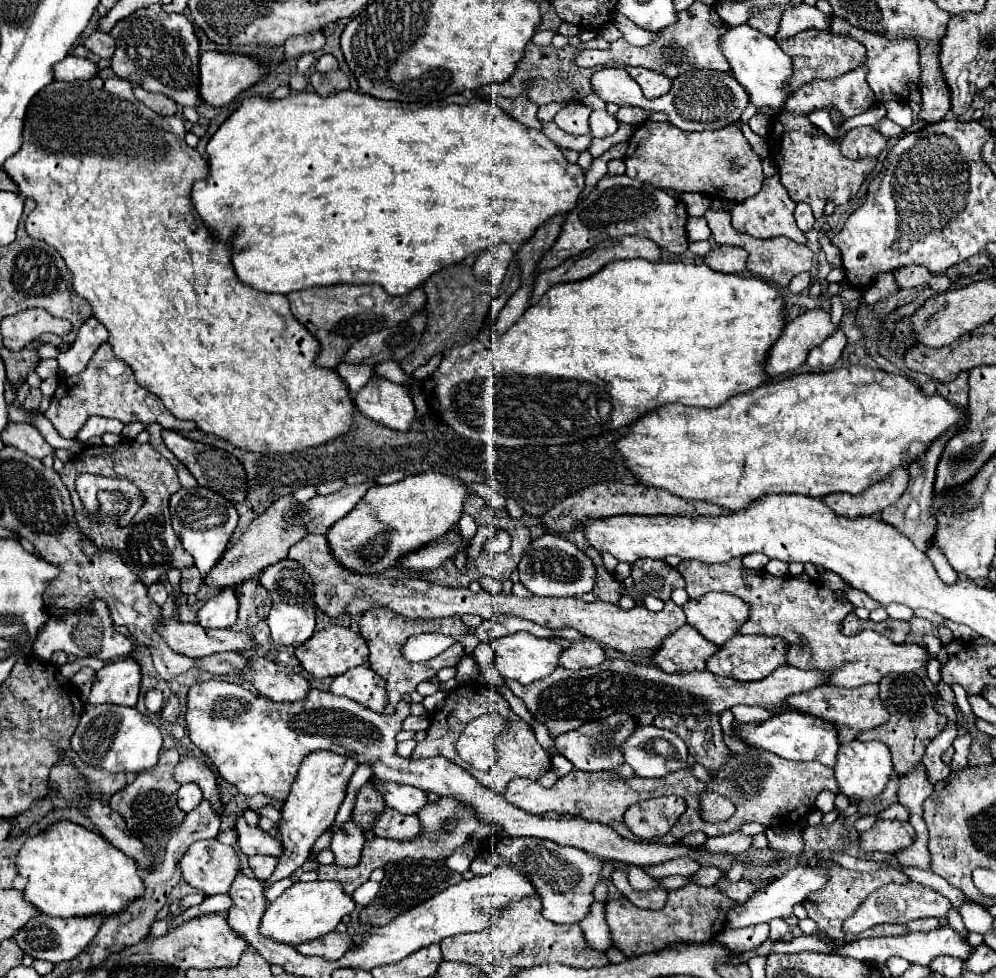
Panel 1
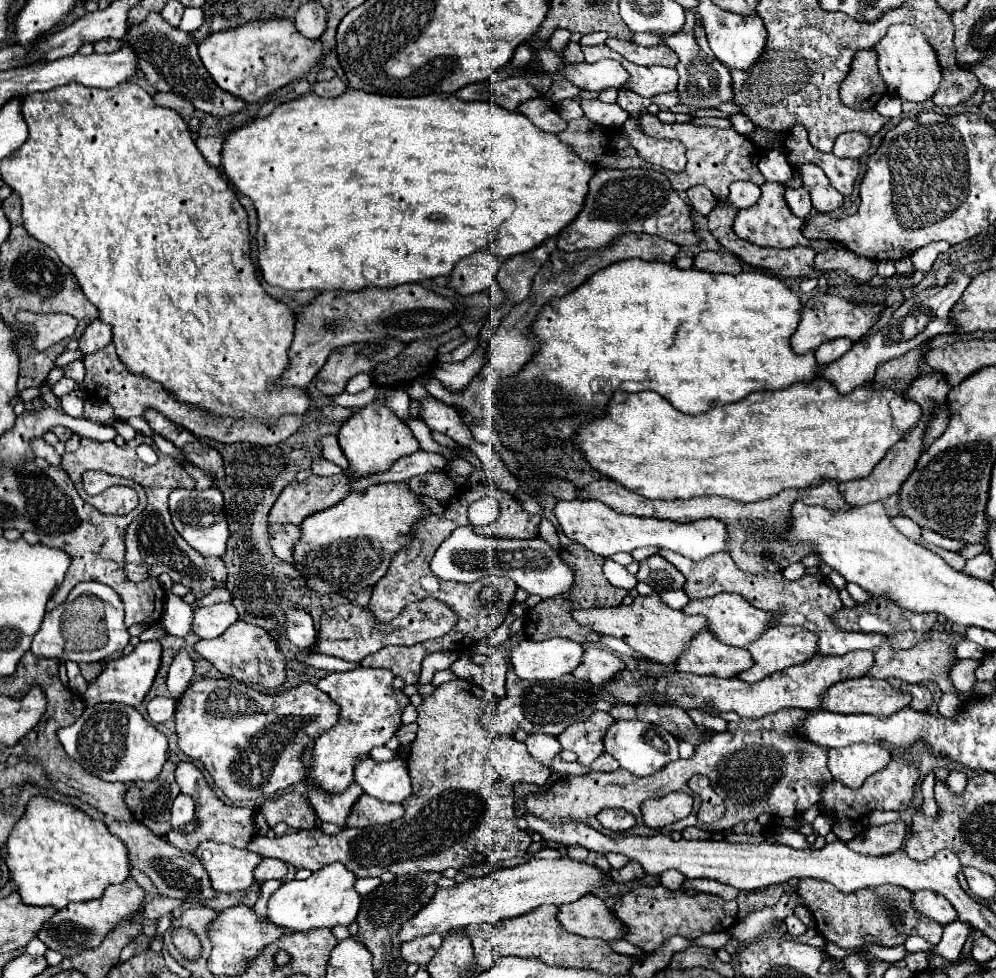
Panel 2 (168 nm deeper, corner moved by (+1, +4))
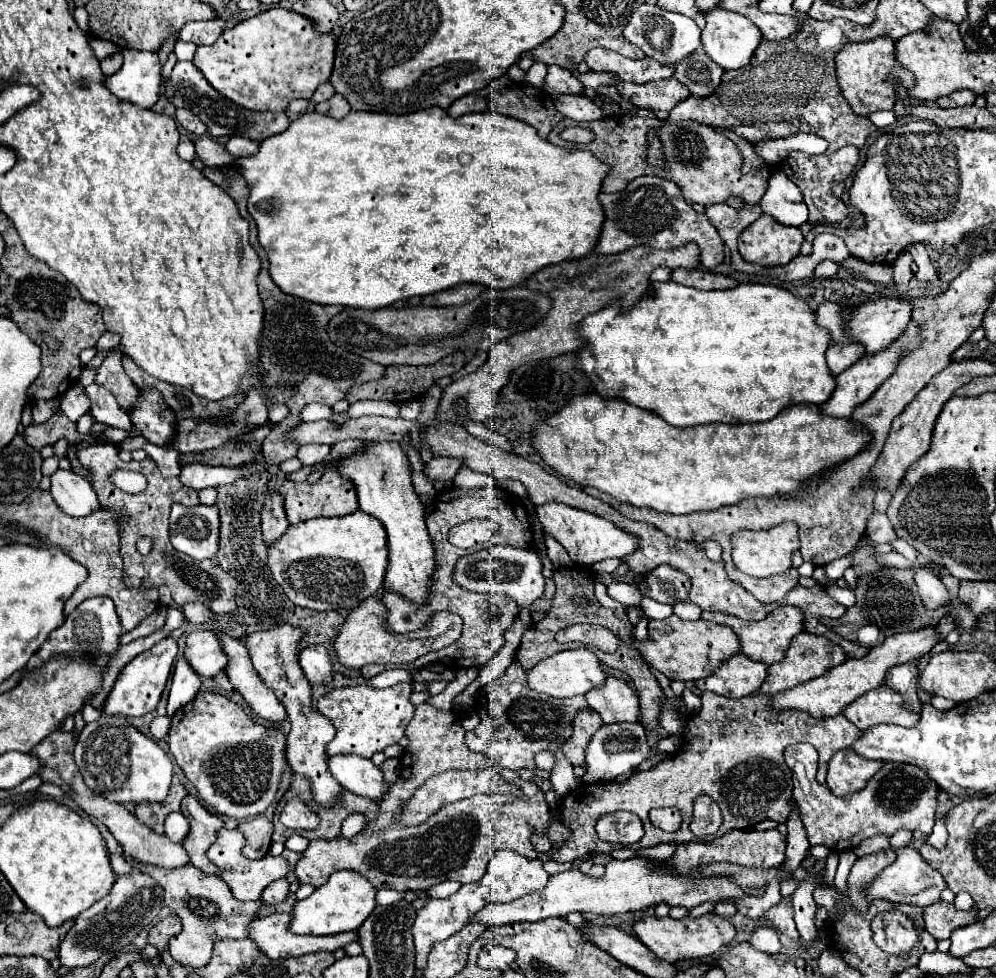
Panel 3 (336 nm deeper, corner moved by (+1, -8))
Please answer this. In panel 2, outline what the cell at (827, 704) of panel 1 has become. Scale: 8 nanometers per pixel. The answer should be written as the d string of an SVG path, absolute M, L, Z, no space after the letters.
M854 678L838 682L826 690L822 708L838 714L872 714L890 716L910 704L910 694L904 694L890 686L888 680L878 678Z

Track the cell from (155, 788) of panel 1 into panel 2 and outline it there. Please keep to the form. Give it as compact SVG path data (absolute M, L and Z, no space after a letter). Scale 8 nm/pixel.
M170 758L164 764L158 780L128 788L130 796L126 796L126 804L130 804L134 818L150 828L156 836L170 832L170 804L180 794L180 788L174 780L174 770L176 762Z

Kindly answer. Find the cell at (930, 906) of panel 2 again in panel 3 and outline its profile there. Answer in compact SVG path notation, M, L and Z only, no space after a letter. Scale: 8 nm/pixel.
M936 902L924 908L924 924L926 930L936 938L950 938L956 928L968 926L976 920L976 910L958 910L954 904Z

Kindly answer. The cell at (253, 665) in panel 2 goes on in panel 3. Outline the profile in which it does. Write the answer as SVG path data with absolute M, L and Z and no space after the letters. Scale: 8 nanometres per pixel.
M282 626L282 628L272 628L264 632L250 632L246 636L240 636L242 644L246 644L246 650L250 652L250 660L254 664L254 670L258 672L260 680L278 696L278 700L284 704L288 716L292 718L292 730L288 734L288 764L294 774L306 776L310 780L310 792L314 802L320 808L332 808L342 796L344 788L330 776L330 770L326 768L326 746L334 738L336 730L322 716L320 712L314 712L310 708L312 704L312 692L310 692L310 682L306 680L298 658L296 658L296 644L302 640L302 630L292 628L292 626Z

